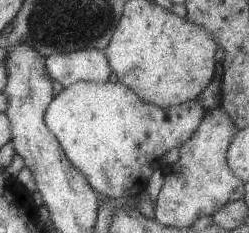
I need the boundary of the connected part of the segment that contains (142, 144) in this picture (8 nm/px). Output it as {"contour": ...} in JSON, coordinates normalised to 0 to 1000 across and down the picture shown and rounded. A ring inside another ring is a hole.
{"contour":[[[305,352],[253,378],[177,485],[177,528],[225,588],[233,627],[289,712],[349,768],[361,807],[414,850],[550,845],[578,820],[606,747],[651,712],[659,661],[691,635],[723,635],[803,536],[831,476],[787,433],[755,433],[699,459],[643,468],[562,429],[514,373],[478,352]]]}

